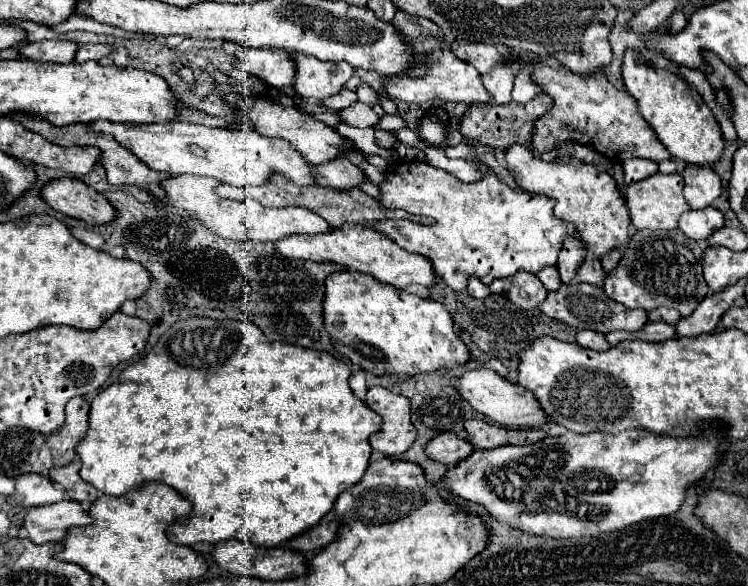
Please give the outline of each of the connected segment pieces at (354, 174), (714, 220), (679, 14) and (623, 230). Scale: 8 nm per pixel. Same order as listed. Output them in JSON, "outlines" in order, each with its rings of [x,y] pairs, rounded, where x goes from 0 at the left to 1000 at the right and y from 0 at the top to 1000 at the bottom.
{"outlines":[[[[445,271],[434,282],[424,282],[421,302],[424,302],[424,316],[443,319],[451,326],[480,323],[491,309],[488,295],[467,271]]],[[[943,353],[934,360],[918,360],[908,370],[908,391],[932,415],[940,415],[953,401],[953,394],[969,384],[969,367],[956,353]]],[[[908,15],[900,22],[896,29],[896,53],[902,58],[908,56],[918,43],[918,32],[912,15]]],[[[686,247],[675,254],[678,288],[689,302],[691,316],[707,329],[729,329],[745,343],[742,367],[753,377],[763,377],[774,404],[785,415],[787,428],[798,439],[806,439],[820,422],[830,422],[841,408],[841,360],[830,329],[825,326],[822,305],[811,295],[798,288],[795,282],[777,278],[774,271],[763,268],[758,275],[726,275],[697,247]]]]}

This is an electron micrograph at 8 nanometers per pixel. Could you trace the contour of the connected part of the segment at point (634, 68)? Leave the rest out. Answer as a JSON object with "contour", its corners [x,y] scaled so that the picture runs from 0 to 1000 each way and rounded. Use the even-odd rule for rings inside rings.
{"contour":[[[838,84],[833,94],[830,125],[836,152],[849,166],[857,196],[876,220],[881,241],[902,271],[926,282],[948,282],[961,271],[967,258],[964,217],[929,152],[924,152],[910,131],[897,121],[868,114],[857,101],[852,101],[846,84]]]}

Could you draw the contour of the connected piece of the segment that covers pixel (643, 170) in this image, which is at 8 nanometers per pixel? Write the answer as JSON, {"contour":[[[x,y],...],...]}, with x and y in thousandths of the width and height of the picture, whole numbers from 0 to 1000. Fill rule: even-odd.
{"contour":[[[838,271],[833,275],[833,295],[836,295],[836,316],[841,316],[878,295],[878,278],[868,271]]]}

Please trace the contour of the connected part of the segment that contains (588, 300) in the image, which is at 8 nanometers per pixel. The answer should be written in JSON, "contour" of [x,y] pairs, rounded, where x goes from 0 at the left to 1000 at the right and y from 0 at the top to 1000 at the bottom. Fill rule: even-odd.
{"contour":[[[777,483],[777,486],[750,486],[747,497],[734,500],[731,510],[721,520],[721,527],[737,541],[737,544],[747,544],[769,561],[793,561],[801,568],[817,568],[825,561],[836,561],[836,565],[854,565],[862,551],[865,551],[865,531],[857,527],[838,527],[836,520],[820,517],[806,493]]]}

